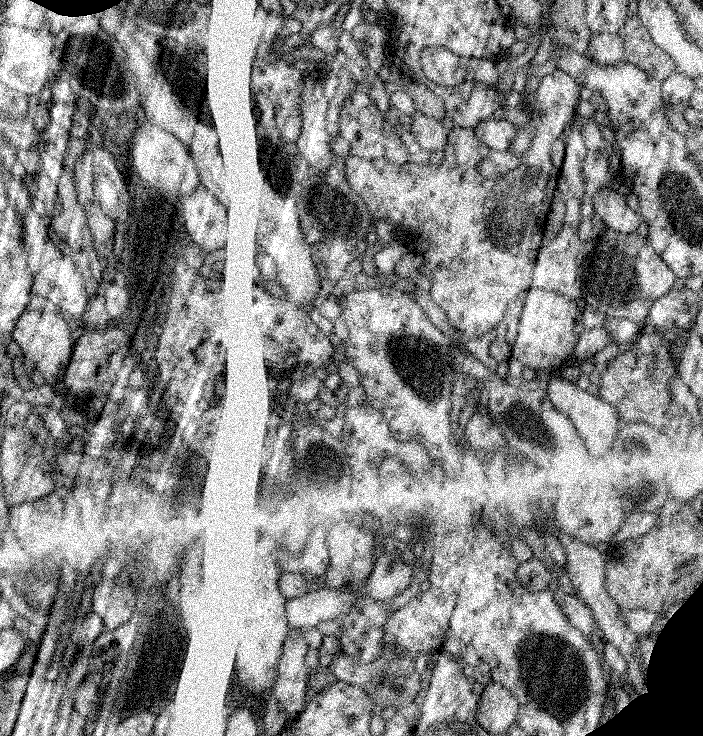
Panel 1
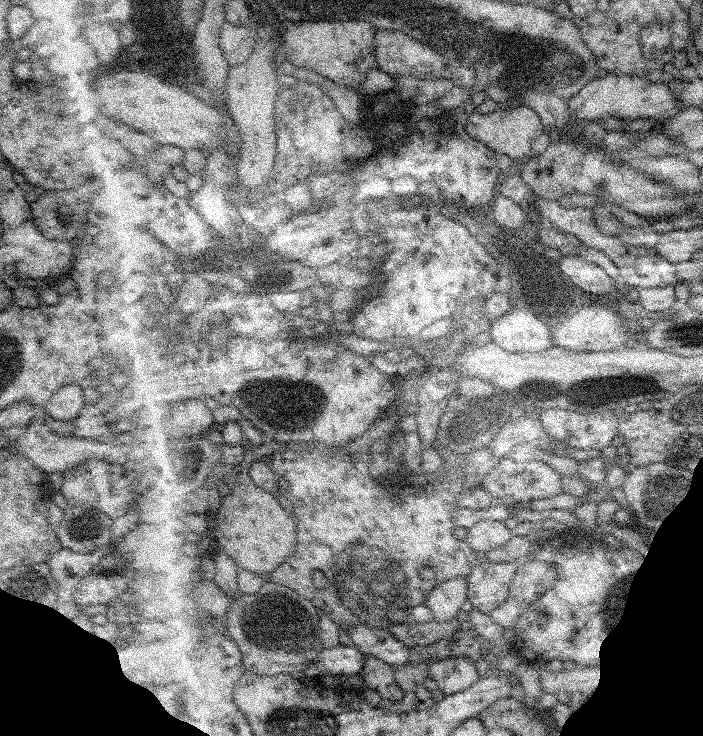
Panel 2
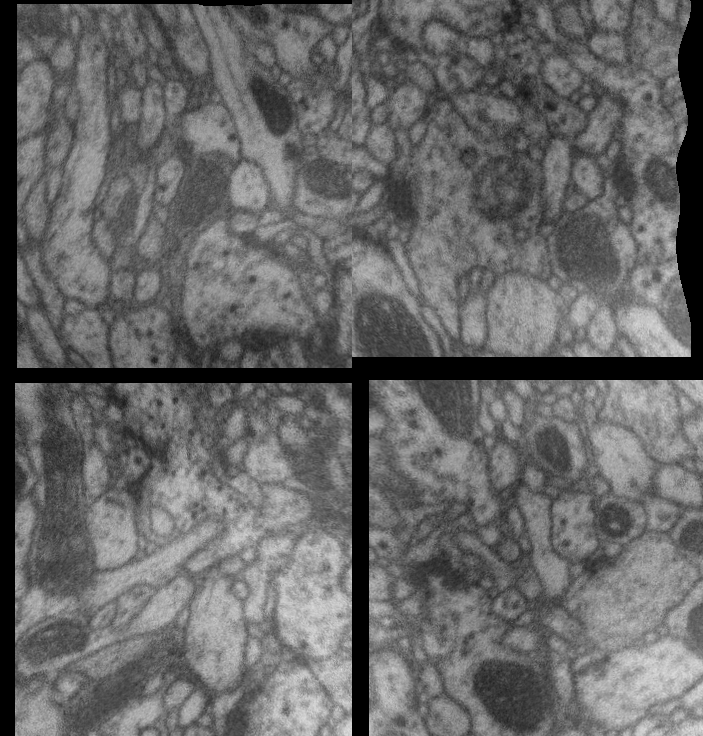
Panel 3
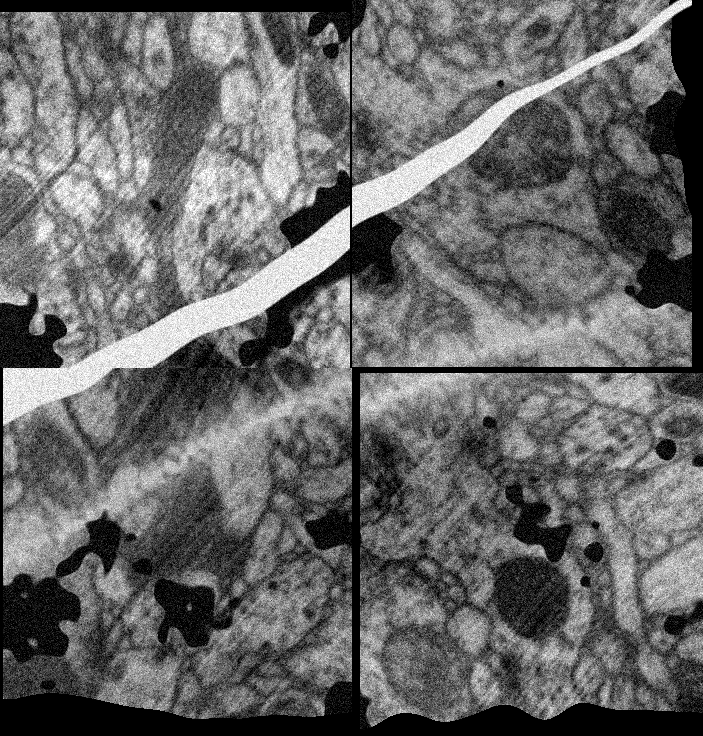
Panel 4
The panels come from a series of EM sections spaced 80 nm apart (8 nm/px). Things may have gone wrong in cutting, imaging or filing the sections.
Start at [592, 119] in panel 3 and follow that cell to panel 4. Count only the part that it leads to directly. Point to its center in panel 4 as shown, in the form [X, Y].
[593, 101]

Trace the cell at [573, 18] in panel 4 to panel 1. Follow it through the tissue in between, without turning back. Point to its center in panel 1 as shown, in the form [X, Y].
[571, 169]

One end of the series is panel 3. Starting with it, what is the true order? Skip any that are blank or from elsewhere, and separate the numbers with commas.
3, 2, 1, 4

